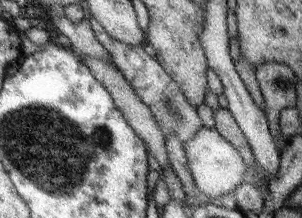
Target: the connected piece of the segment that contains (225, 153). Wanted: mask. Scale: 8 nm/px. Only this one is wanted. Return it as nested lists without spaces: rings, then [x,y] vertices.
[[[203,127],[192,140],[185,142],[184,149],[188,159],[189,169],[198,189],[210,199],[233,193],[237,186],[243,182],[246,171],[243,156],[215,129]]]

